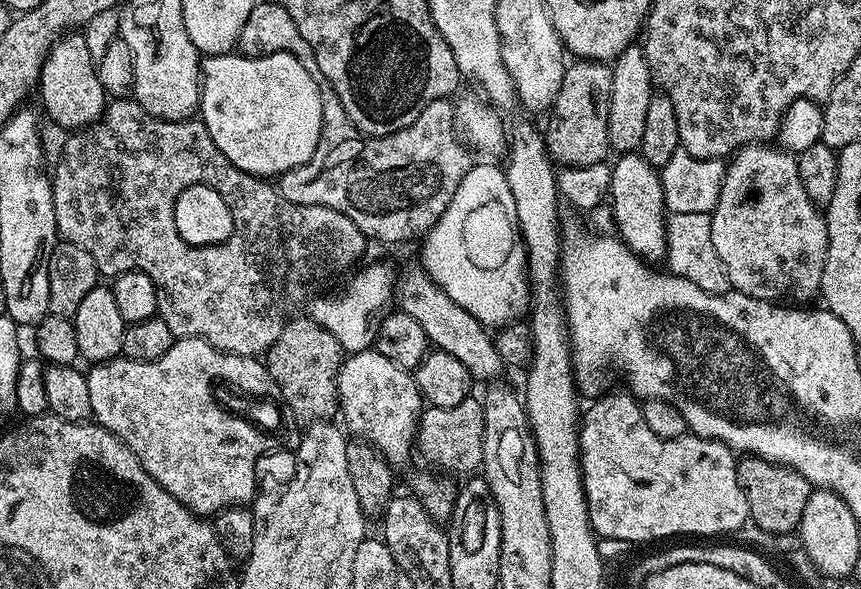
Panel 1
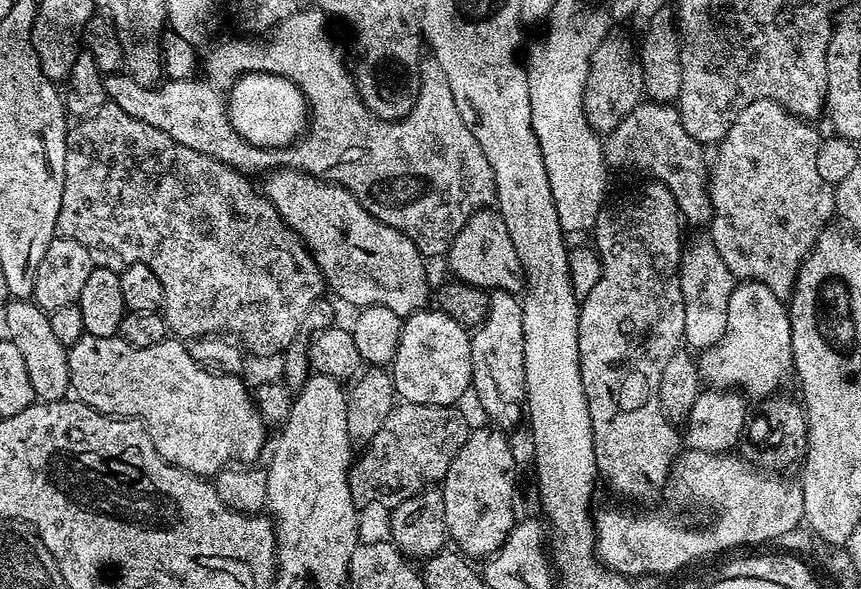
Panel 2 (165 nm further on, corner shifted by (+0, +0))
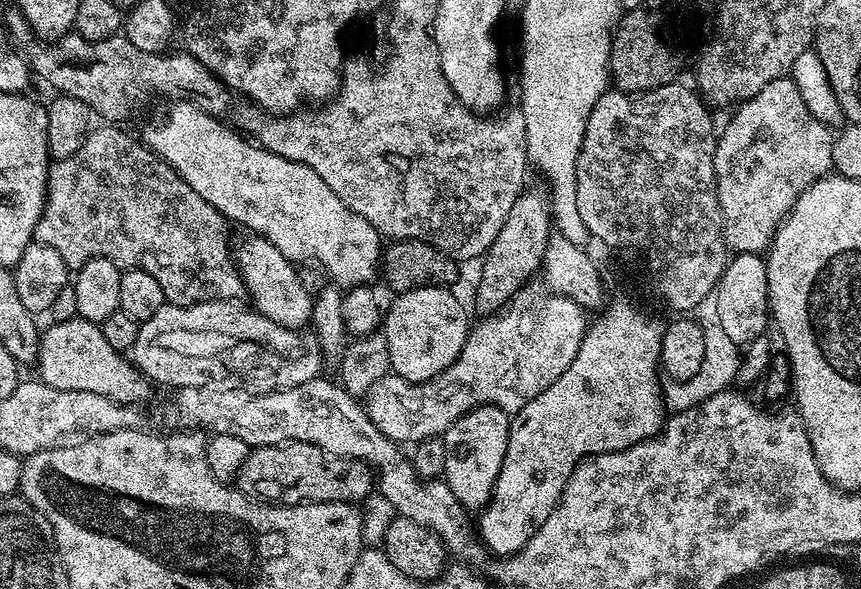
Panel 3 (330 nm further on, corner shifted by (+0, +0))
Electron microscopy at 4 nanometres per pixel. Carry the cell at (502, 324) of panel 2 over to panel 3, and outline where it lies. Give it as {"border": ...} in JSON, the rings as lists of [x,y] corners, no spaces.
{"border":[[[540,187],[541,189],[531,188],[521,192],[514,202],[514,206],[510,206],[510,214],[506,214],[506,222],[502,226],[498,238],[494,238],[490,250],[482,257],[484,265],[480,268],[480,281],[476,284],[476,308],[480,311],[481,317],[490,316],[492,313],[500,311],[516,292],[535,277],[532,276],[535,272],[541,271],[541,260],[546,254],[548,234],[553,223],[552,209],[549,193],[543,187]]]}

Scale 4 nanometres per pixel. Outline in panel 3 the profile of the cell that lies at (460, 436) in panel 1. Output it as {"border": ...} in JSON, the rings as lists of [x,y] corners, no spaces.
{"border":[[[291,440],[288,444],[275,444],[249,451],[248,460],[242,462],[238,477],[241,492],[251,493],[253,497],[269,504],[317,504],[318,502],[361,502],[374,492],[374,473],[363,460],[333,458],[318,446]]]}

